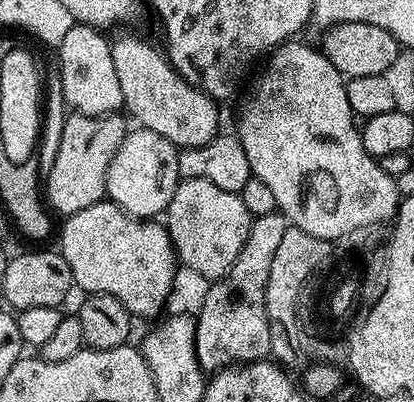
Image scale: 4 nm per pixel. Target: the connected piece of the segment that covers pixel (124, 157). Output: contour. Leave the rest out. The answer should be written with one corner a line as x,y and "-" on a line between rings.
131,128
109,164
106,197
131,217
151,220
166,211
180,181
179,150
176,146
152,130

